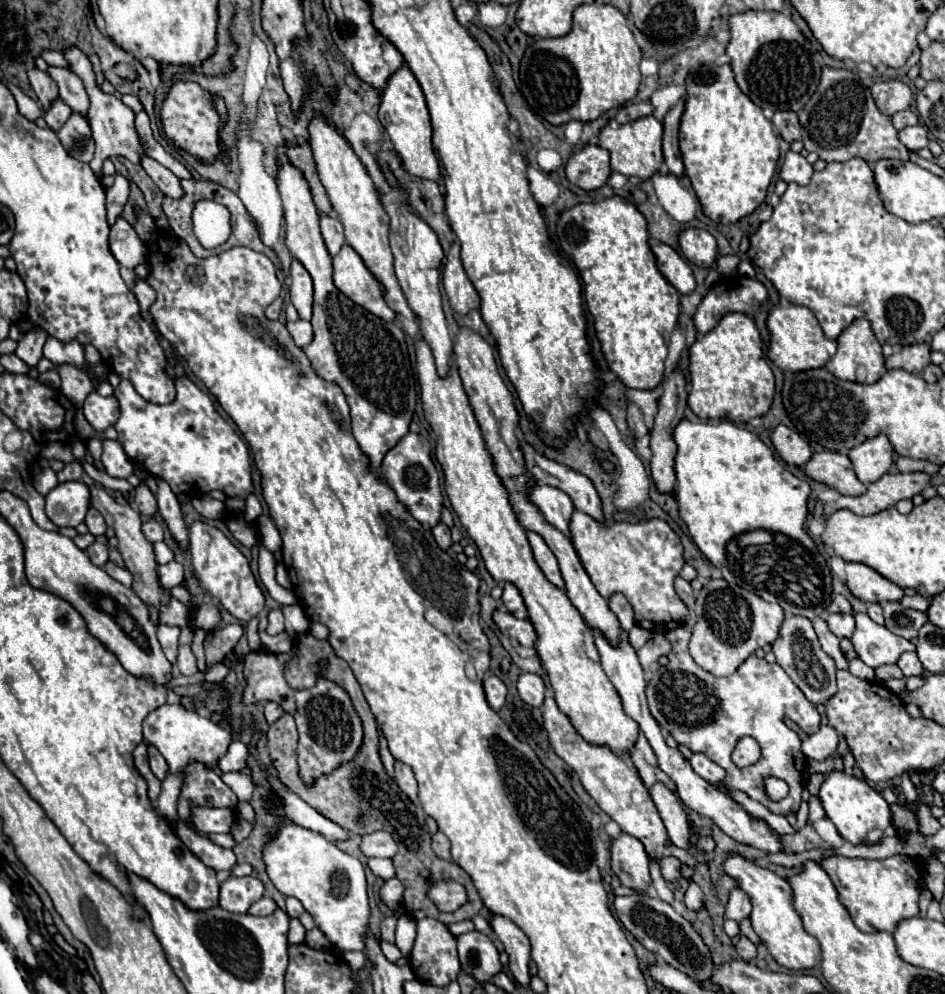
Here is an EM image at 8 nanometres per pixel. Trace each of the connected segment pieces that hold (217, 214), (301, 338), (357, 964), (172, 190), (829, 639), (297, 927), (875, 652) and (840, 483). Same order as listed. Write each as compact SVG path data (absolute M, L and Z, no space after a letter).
M212 200L196 202L192 218L194 218L196 238L204 248L222 246L232 234L230 212L218 202Z
M296 320L296 322L288 322L286 324L294 342L298 346L308 346L312 342L312 336L314 336L314 330L312 330L312 324L306 322L306 320Z
M342 952L342 958L348 962L348 966L358 972L366 964L366 956L362 952Z
M144 156L144 160L142 160L142 168L148 172L148 176L158 184L158 188L160 188L166 196L170 196L170 198L174 198L174 200L178 200L178 198L184 196L180 178L178 178L174 172L170 172L168 168L164 168L162 164L158 164L156 160L152 160L152 158L148 158L148 156Z
M814 620L814 630L818 634L818 640L822 644L822 650L836 662L838 668L848 668L848 660L844 656L844 652L840 650L840 640L828 630L826 622L824 620Z
M292 918L292 920L290 920L290 932L288 932L290 944L302 944L302 942L304 942L304 936L306 936L304 926L300 924L298 918Z
M854 614L856 630L852 634L852 644L860 660L872 668L882 664L896 664L904 652L914 652L916 646L892 634L886 626L876 624L868 614Z
M814 452L812 458L804 464L804 474L816 482L836 488L840 494L860 496L866 492L866 486L852 470L850 458L840 452Z

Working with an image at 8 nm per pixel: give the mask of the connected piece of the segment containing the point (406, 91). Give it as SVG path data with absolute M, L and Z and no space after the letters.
M402 66L396 74L390 76L384 92L382 92L382 104L380 104L380 122L386 128L386 134L390 136L394 150L400 154L404 168L420 178L440 182L440 164L432 148L432 126L430 126L430 114L428 106L422 94L422 88L416 80L416 76L410 72L408 66Z

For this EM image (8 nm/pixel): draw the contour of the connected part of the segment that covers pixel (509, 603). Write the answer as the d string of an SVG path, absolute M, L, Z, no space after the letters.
M510 582L504 584L502 602L504 602L504 606L508 608L508 612L512 612L516 618L528 618L528 610L526 610L524 598L522 598L520 590L518 590L514 584L510 584Z

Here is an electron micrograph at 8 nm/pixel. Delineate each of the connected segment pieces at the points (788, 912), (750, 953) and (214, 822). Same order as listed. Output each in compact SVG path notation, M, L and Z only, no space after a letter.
M730 856L724 862L724 872L736 878L736 884L740 884L740 888L752 898L750 920L752 920L754 932L768 946L768 952L774 956L774 960L780 966L788 970L806 970L806 968L814 968L820 964L822 960L820 944L814 936L810 936L804 930L802 916L794 908L794 894L792 894L792 886L788 884L788 880L740 856Z
M746 936L740 938L740 942L736 944L736 950L738 950L738 954L740 954L744 960L752 960L752 958L756 958L756 944L750 942Z
M196 807L192 810L192 820L198 832L214 834L214 832L230 832L236 822L236 812L230 808Z

